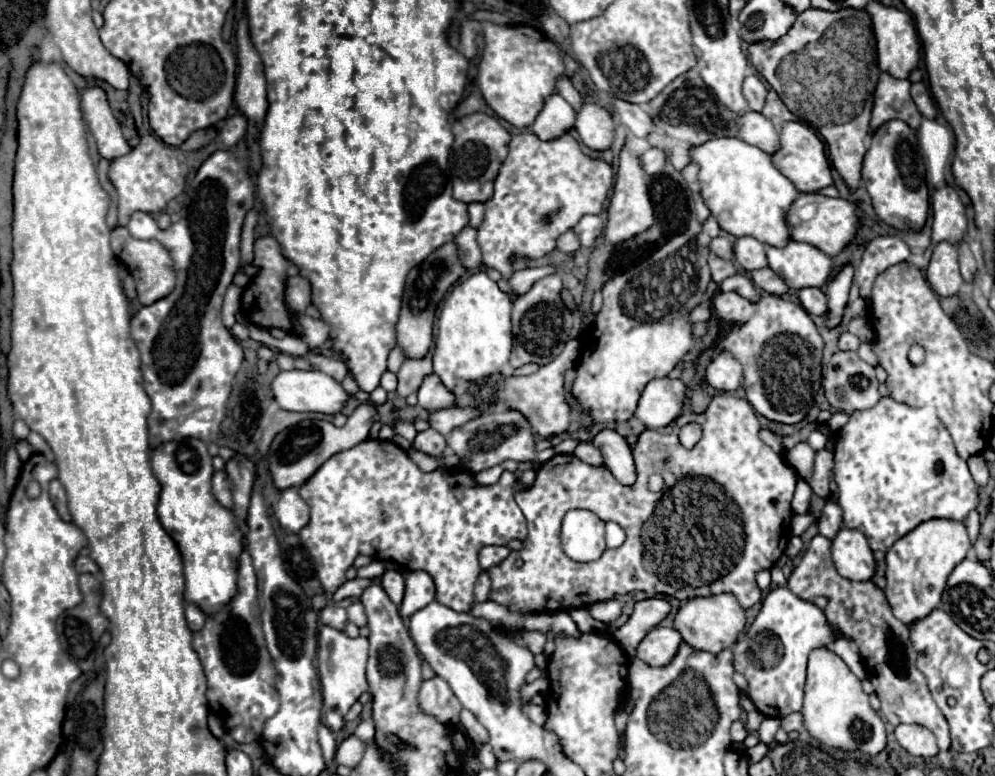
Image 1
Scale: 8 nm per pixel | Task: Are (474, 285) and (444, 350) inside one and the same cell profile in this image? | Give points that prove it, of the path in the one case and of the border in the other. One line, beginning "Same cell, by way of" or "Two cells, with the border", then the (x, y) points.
Same cell, by way of (454, 331)

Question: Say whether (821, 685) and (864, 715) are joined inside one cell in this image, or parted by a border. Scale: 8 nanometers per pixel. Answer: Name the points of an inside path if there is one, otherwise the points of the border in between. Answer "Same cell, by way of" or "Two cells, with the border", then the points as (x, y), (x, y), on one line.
Same cell, by way of (844, 698)

